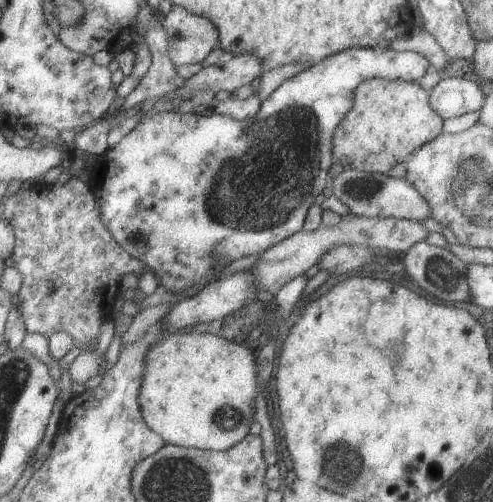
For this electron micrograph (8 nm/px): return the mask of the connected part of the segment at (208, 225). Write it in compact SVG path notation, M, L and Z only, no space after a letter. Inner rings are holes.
M353 47L329 56L327 59L323 59L321 63L316 63L314 66L306 68L296 76L285 81L275 93L272 93L267 99L262 101L262 108L259 110L259 113L250 119L237 121L226 115L204 116L197 113L186 114L178 111L159 112L145 117L141 122L137 123L131 132L122 137L116 147L109 148L94 163L90 180L93 191L96 192L97 201L100 203L104 222L108 224L108 228L116 236L117 241L125 248L125 251L140 259L155 273L156 279L163 289L171 291L171 294L179 294L186 289L191 290L193 285L201 281L202 273L208 267L225 265L226 261L236 261L243 257L259 253L263 254L270 247L304 229L309 217L309 211L315 205L315 198L323 193L325 185L331 179L329 169L336 161L333 151L334 134L341 121L355 107L356 91L361 83L366 79L375 79L376 77L393 81L408 81L409 83L419 82L420 79L423 79L423 75L427 73L427 70L430 69L429 59L419 52L411 50L399 52L391 48ZM198 251L208 253L209 255L204 255L204 258L200 258L196 255Z

